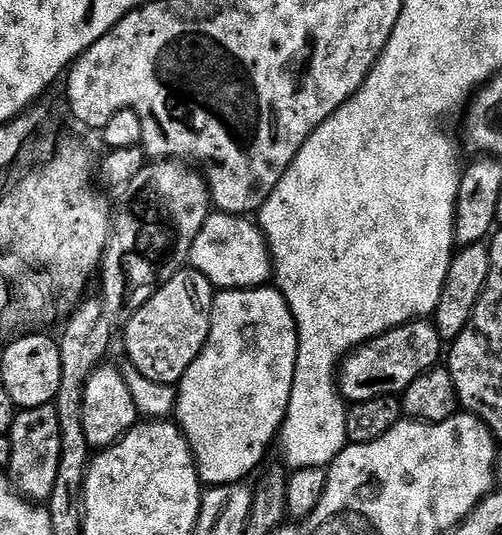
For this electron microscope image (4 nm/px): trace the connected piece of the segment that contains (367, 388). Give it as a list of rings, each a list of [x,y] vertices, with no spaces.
[[[424,319],[409,321],[376,338],[374,347],[366,344],[366,351],[355,350],[343,362],[338,384],[345,398],[352,403],[403,395],[422,374],[441,364],[440,352],[444,348],[445,342],[441,340],[435,324]]]

